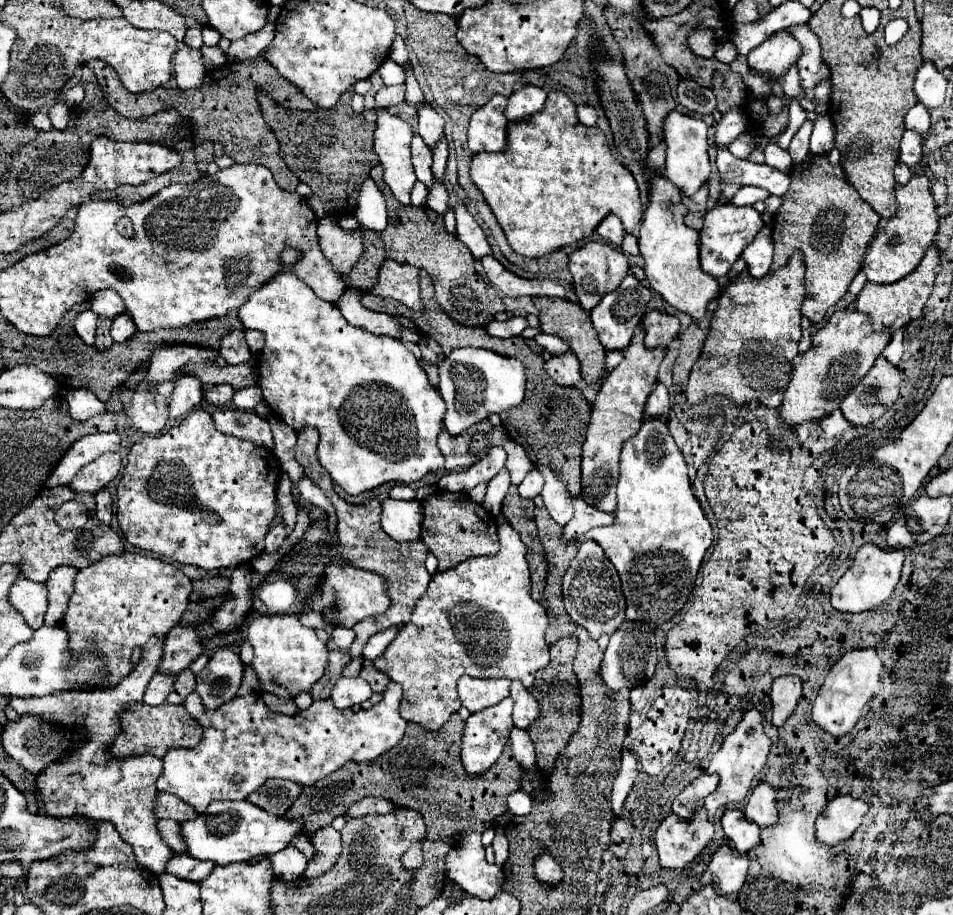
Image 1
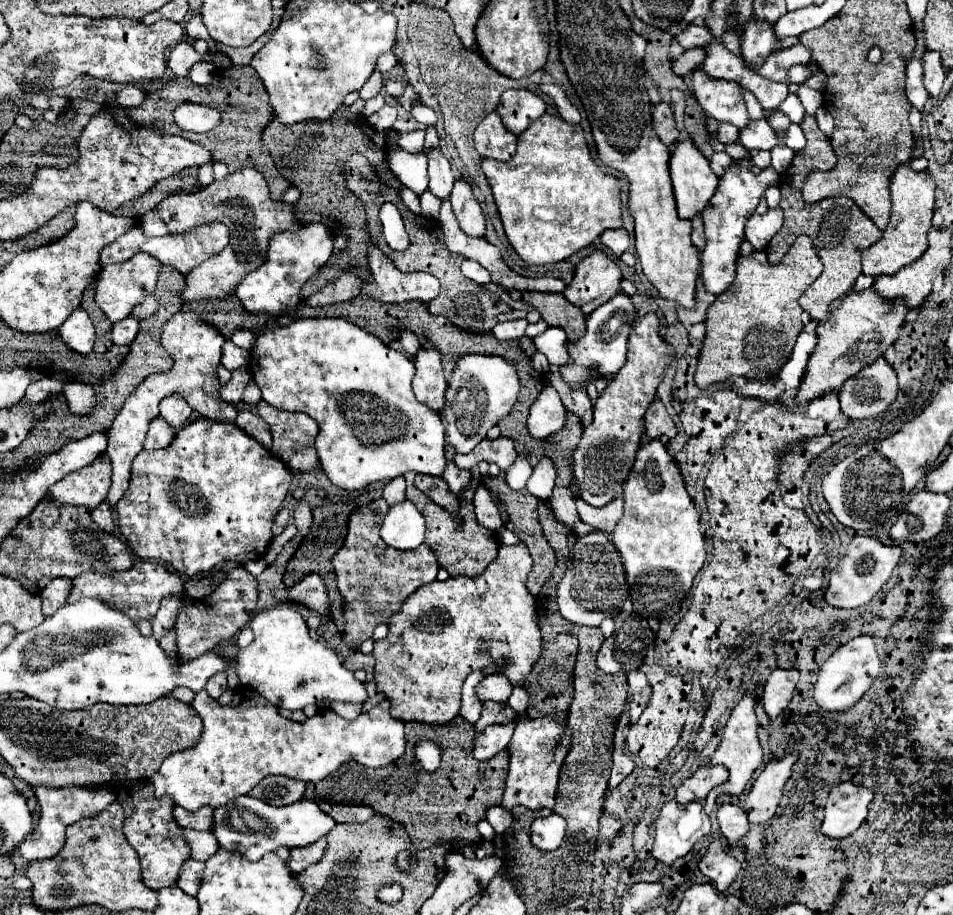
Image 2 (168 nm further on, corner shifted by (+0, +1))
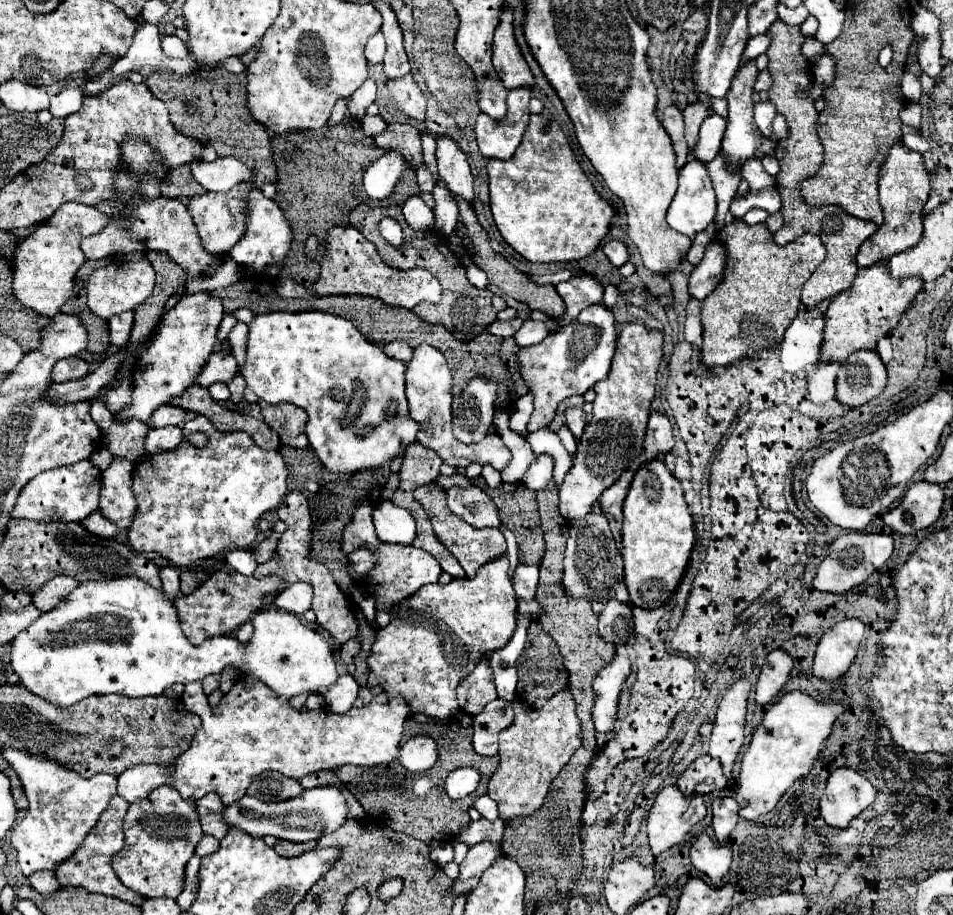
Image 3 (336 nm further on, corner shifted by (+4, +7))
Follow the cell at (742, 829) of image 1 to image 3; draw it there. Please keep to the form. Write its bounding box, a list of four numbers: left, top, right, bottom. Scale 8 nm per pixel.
[712,798,738,842]

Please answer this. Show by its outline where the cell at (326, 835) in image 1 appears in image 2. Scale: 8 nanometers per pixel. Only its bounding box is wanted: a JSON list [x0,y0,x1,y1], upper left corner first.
[288,838,328,874]

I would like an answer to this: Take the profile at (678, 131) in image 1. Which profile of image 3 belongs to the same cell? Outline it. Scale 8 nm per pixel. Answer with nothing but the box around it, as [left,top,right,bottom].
[666,156,716,238]

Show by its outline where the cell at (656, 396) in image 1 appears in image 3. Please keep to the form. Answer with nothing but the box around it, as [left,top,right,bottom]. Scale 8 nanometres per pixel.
[644,410,674,460]

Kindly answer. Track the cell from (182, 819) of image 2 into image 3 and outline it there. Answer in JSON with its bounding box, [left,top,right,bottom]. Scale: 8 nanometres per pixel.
[194,794,228,840]

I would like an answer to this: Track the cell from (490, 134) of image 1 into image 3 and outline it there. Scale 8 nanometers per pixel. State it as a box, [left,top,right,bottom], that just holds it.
[476,88,530,160]

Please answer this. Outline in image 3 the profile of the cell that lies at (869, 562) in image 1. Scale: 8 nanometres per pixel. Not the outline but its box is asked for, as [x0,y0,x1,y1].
[812,532,894,594]

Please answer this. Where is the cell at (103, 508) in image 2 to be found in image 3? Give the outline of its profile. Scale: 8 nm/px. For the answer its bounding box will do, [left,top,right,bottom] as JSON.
[82,510,116,538]

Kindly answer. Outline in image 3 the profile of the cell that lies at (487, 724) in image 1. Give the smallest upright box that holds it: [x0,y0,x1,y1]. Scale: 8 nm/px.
[472,698,514,756]

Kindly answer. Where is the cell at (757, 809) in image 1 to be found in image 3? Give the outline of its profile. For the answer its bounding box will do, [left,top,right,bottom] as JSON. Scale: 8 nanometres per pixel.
[736,692,844,820]

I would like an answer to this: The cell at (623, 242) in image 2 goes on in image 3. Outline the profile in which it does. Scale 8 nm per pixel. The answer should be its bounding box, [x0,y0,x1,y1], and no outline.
[602,240,628,266]

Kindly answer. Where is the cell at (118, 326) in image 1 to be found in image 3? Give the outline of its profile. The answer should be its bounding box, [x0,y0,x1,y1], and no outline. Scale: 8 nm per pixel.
[108,312,134,348]

